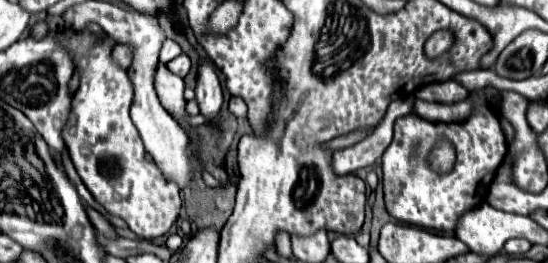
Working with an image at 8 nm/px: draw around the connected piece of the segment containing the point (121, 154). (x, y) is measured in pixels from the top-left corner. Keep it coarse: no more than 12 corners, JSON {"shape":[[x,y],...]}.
{"shape":[[78,31],[62,139],[92,197],[164,237],[182,205],[130,119],[116,41]]}

